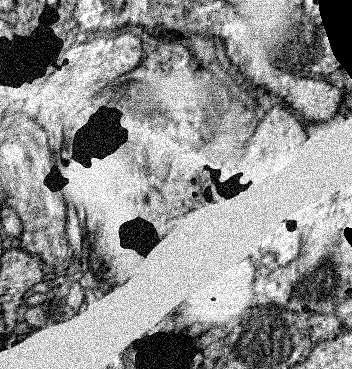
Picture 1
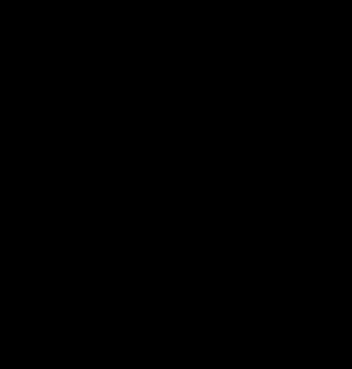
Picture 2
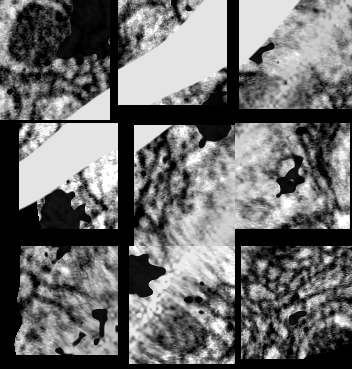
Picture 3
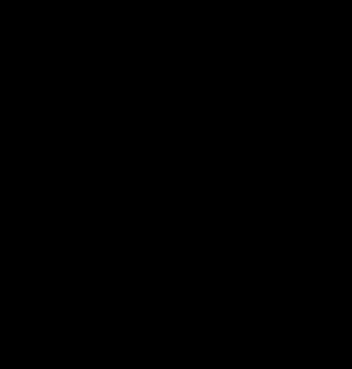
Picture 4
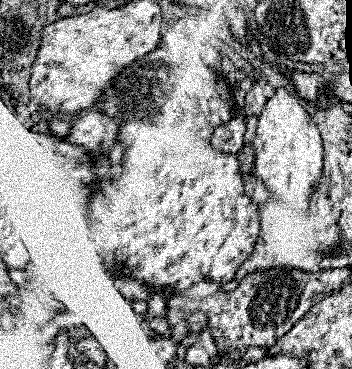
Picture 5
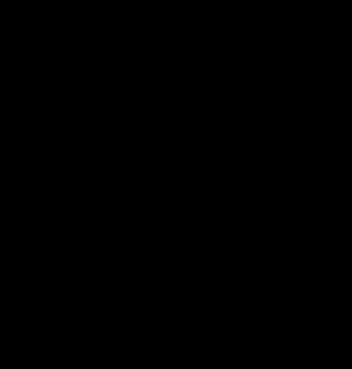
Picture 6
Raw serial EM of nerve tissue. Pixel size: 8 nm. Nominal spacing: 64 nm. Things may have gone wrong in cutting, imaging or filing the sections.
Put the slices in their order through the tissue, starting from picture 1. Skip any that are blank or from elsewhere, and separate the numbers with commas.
1, 5, 3

